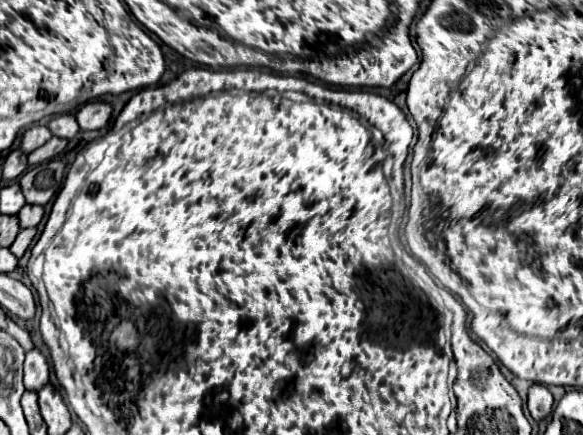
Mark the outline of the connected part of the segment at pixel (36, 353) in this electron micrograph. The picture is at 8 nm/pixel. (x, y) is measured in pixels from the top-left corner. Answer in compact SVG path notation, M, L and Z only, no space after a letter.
M33 348L31 352L27 352L27 358L25 358L25 378L23 378L25 388L41 390L47 380L49 380L49 364L43 352L39 348Z

